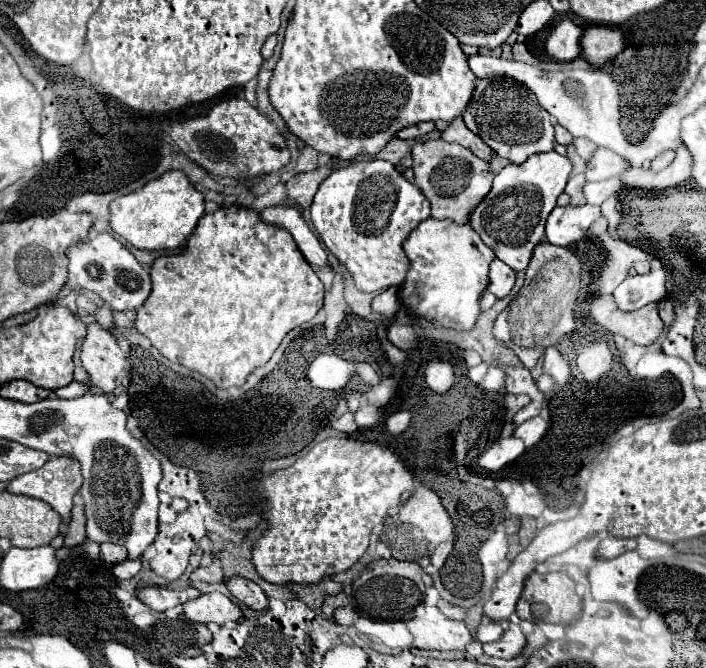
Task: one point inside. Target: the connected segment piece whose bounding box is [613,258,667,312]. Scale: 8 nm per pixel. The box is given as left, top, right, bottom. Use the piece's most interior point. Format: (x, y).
(635, 291)

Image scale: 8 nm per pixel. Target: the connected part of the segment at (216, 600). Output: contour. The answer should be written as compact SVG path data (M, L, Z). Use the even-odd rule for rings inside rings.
M213 592L213 594L203 594L195 600L189 600L185 604L185 616L201 624L207 624L207 622L225 624L225 622L241 622L243 610L225 594Z

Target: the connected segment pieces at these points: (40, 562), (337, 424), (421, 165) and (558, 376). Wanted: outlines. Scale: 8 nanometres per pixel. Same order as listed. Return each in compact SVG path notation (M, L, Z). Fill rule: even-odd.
M51 546L11 548L1 564L1 586L11 592L37 590L57 574L55 550Z
M345 412L343 416L335 418L335 420L331 422L331 426L333 426L335 430L343 432L343 434L351 434L351 432L355 432L355 430L357 430L357 424L355 424L355 420L353 420L353 414L351 414L351 412Z
M429 140L423 144L415 144L411 156L415 184L431 202L431 216L437 220L449 218L457 224L469 224L469 216L491 190L495 174L491 172L489 164L477 158L471 150L459 144L449 144L445 140Z
M555 346L545 348L545 366L543 366L543 372L553 376L559 386L563 386L567 382L567 378L569 378L569 364L563 360L563 356L559 354L559 350Z

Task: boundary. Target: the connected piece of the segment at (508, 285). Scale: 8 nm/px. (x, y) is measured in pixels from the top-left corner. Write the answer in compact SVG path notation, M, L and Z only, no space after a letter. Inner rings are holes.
M493 260L487 290L493 292L497 298L505 298L505 296L509 296L513 286L515 286L515 272L501 260Z

